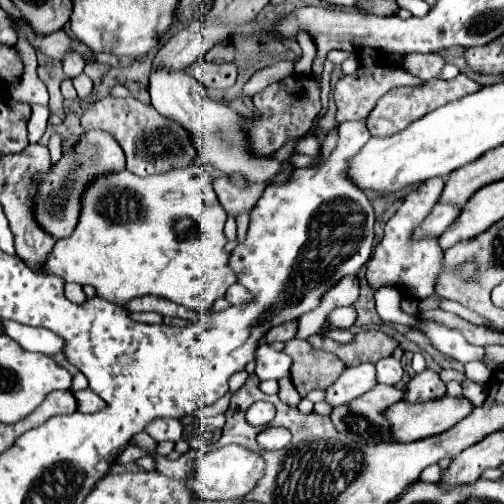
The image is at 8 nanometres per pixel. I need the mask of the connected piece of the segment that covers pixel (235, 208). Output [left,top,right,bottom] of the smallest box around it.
[212,175,264,215]

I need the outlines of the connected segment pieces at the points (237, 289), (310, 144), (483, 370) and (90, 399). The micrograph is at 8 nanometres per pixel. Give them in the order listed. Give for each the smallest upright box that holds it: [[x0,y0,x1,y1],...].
[[226,285,252,305],[296,133,320,155],[464,361,490,383],[74,389,104,413]]

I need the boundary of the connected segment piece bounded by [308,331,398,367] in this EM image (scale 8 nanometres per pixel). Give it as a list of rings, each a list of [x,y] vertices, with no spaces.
[[[382,331],[358,333],[354,337],[354,341],[348,343],[348,345],[336,343],[336,341],[322,337],[322,335],[312,335],[312,337],[308,337],[308,341],[316,349],[334,353],[346,367],[354,367],[354,365],[360,365],[360,363],[376,363],[382,357],[390,357],[394,353],[394,349],[398,347],[396,339],[388,337]]]

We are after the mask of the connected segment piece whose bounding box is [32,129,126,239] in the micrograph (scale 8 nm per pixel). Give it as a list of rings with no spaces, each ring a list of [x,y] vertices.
[[[86,131],[82,137],[48,169],[48,173],[38,173],[34,177],[36,195],[34,195],[34,219],[36,223],[50,233],[54,239],[70,237],[76,229],[76,221],[80,217],[80,201],[84,189],[104,173],[124,171],[124,151],[120,149],[118,141],[104,131]]]

